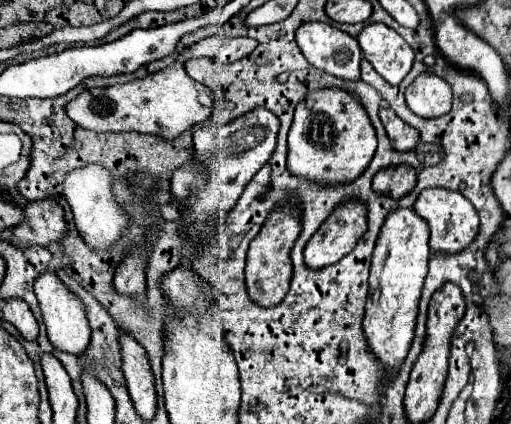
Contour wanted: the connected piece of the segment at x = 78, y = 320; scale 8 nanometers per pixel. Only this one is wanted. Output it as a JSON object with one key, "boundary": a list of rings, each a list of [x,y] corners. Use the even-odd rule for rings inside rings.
{"boundary":[[[45,272],[35,280],[35,294],[39,300],[41,314],[43,314],[43,320],[47,326],[47,336],[49,336],[49,342],[53,344],[53,348],[67,352],[67,354],[75,354],[75,356],[83,354],[89,346],[91,330],[89,330],[89,322],[85,318],[81,300],[65,288],[65,284],[57,278],[55,272]]]}

